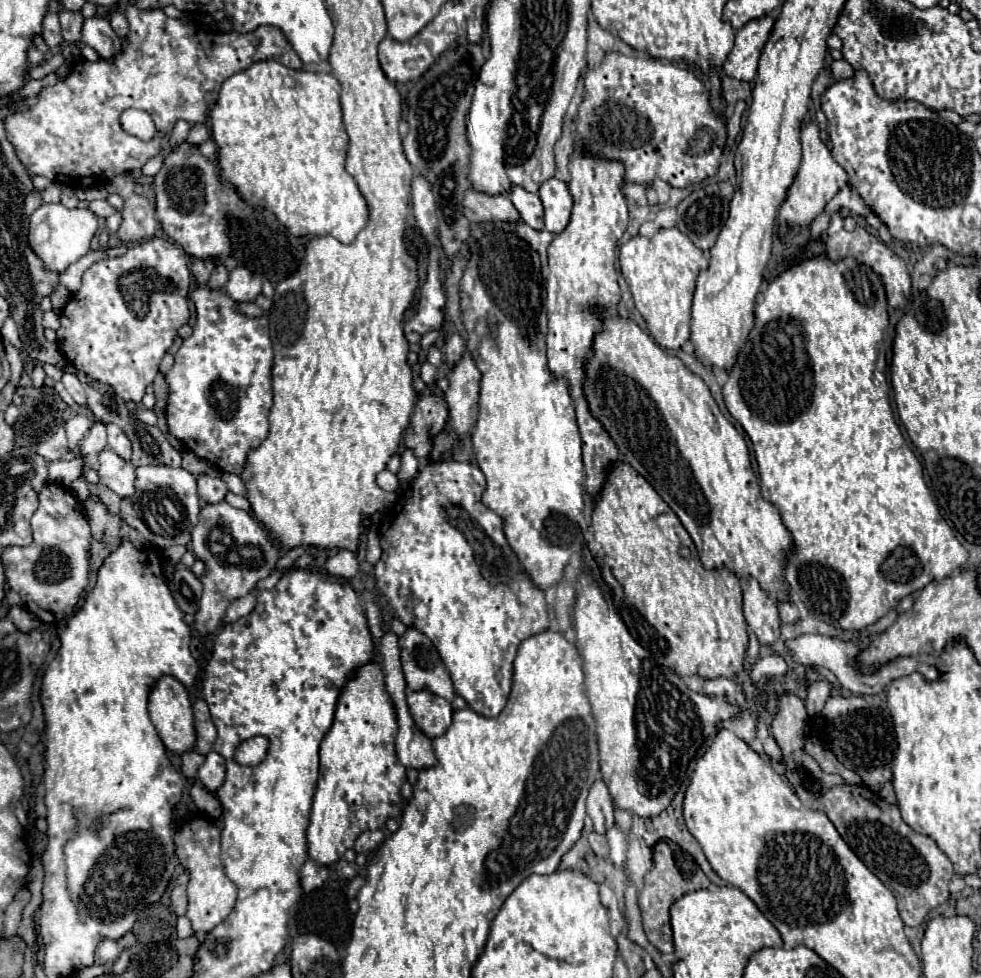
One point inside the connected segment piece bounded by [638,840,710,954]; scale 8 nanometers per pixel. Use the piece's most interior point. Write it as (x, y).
(674, 873)

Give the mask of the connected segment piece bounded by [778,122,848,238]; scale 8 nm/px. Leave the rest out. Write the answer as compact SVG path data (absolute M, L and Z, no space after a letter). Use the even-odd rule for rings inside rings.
M810 122L802 126L802 162L800 162L800 170L796 174L794 184L790 186L790 192L786 196L786 202L780 208L780 216L778 216L778 238L782 238L784 234L788 234L788 230L792 230L794 226L810 226L812 220L824 210L824 206L830 202L830 198L848 184L848 174L844 172L844 168L832 158L830 148L820 140L818 136L818 124Z

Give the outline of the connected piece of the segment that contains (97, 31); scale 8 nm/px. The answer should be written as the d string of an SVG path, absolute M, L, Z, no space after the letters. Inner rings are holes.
M100 16L84 18L82 26L82 42L88 44L98 52L100 58L112 58L116 52L120 52L120 38L110 28L110 22Z

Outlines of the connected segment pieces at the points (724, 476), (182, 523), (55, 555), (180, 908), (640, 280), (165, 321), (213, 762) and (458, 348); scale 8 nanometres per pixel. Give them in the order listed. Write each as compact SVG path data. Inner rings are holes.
M590 306L590 310L602 324L600 332L594 334L592 354L584 366L582 392L590 414L616 442L624 460L628 460L628 464L638 470L676 512L682 526L692 536L706 568L720 568L720 564L726 564L740 578L754 576L774 600L786 600L788 594L774 590L772 580L774 576L784 580L782 564L792 548L792 538L782 524L778 510L760 494L746 440L720 412L704 380L692 374L678 356L666 354L634 320L610 314L610 310L600 306Z
M138 466L134 486L136 492L128 498L122 498L120 502L122 522L136 528L146 538L146 542L158 548L188 544L200 512L200 500L196 494L196 476L192 476L184 468Z
M60 484L42 488L40 506L30 522L34 542L30 546L8 546L2 550L6 580L8 586L20 594L28 612L42 622L60 622L74 612L88 586L92 530L74 496Z
M184 872L176 882L174 882L174 888L170 892L170 904L172 904L172 910L176 916L182 916L186 914L186 886L188 886L188 872Z
M678 228L658 230L652 238L634 236L620 246L620 270L626 278L634 304L644 316L654 340L668 350L678 350L690 338L690 308L696 276L708 268L702 250Z
M156 236L140 242L124 256L100 260L84 272L82 286L60 312L58 346L90 378L108 382L124 400L140 402L178 328L190 318L188 288L188 256L180 246Z
M208 752L204 764L198 770L198 778L200 782L208 788L208 790L216 790L218 786L222 786L222 780L226 776L226 760L218 754L218 752Z
M460 334L450 336L448 342L446 342L446 362L448 362L448 366L454 368L454 364L460 362L460 358L462 358L464 352L466 352L466 344L460 338Z

